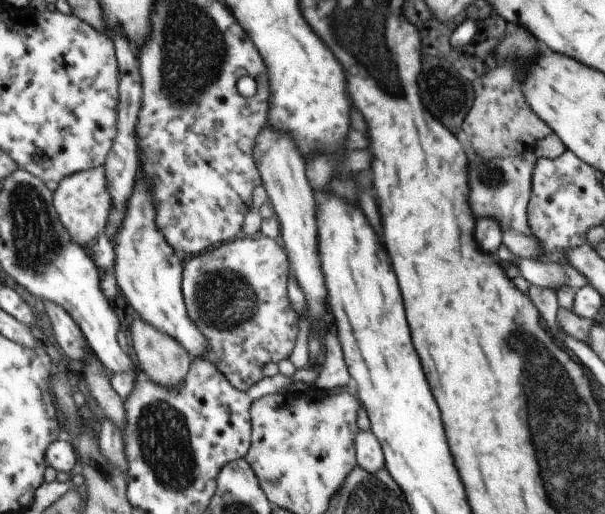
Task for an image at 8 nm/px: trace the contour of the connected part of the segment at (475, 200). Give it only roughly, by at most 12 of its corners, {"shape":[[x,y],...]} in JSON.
{"shape":[[462,143],[470,211],[501,244],[539,260],[528,227],[533,152],[486,159]]}

